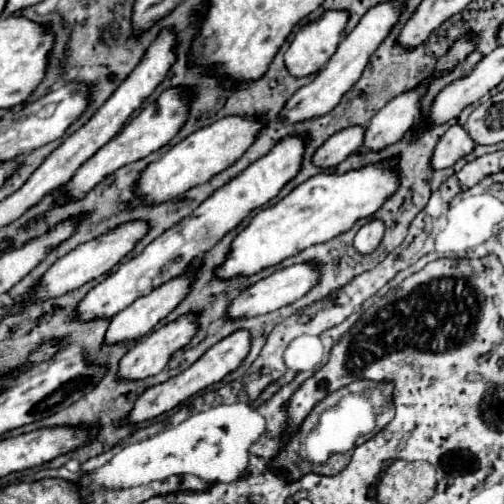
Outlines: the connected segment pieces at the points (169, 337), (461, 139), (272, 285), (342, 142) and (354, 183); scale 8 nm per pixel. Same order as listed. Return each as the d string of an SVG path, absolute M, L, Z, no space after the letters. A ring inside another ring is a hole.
M183 315L179 317L177 321L173 323L167 323L165 327L145 335L145 339L137 341L135 347L131 347L125 357L119 361L119 369L117 369L117 377L123 379L123 381L137 381L137 379L145 379L145 377L151 377L151 375L157 375L163 371L163 367L167 365L169 357L183 349L191 337L195 335L195 329L197 329L197 317L195 315Z
M453 125L447 129L447 133L435 145L429 167L431 169L451 167L451 165L455 165L455 161L459 161L463 155L471 153L473 149L475 149L475 143L469 137L469 133L461 125Z
M301 263L301 265L291 265L287 269L275 271L273 275L257 281L255 285L247 287L245 291L241 291L227 307L227 319L249 319L249 317L257 317L275 309L281 309L283 305L289 305L293 301L297 301L299 297L307 295L315 283L319 281L319 267L309 265L309 263Z
M349 127L345 131L339 131L331 135L313 155L313 165L321 169L333 169L341 161L345 161L351 153L357 151L357 147L363 143L365 127Z
M395 163L369 165L361 171L347 171L343 175L319 173L307 179L275 205L261 209L251 223L235 235L223 265L215 269L215 277L225 281L239 275L255 275L311 245L325 243L339 233L349 231L357 219L375 213L397 189L399 179L393 165Z

